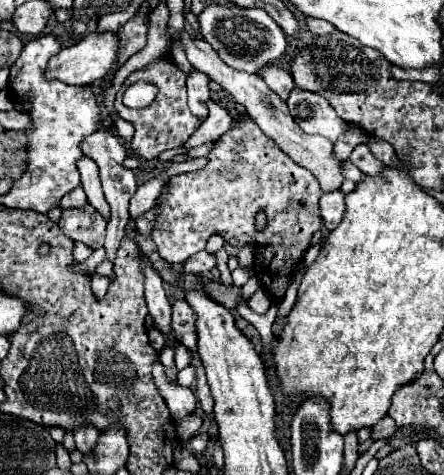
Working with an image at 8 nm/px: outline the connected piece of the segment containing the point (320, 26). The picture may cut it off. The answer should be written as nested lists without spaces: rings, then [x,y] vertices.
[[[308,18],[308,20],[306,20],[306,26],[308,26],[312,32],[320,34],[320,36],[324,36],[324,34],[334,34],[334,32],[336,32],[336,28],[330,26],[330,22],[326,22],[326,20],[316,20],[316,18]]]

